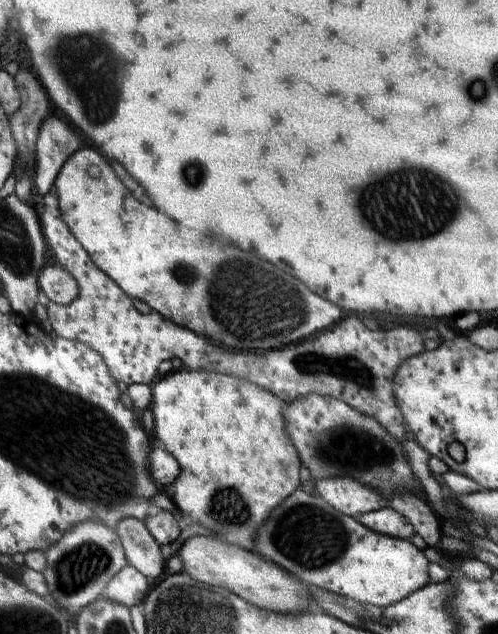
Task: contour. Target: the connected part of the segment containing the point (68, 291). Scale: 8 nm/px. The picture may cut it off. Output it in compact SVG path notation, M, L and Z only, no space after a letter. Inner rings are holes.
M44 265L39 274L38 285L51 302L71 304L79 293L77 281L61 265Z

